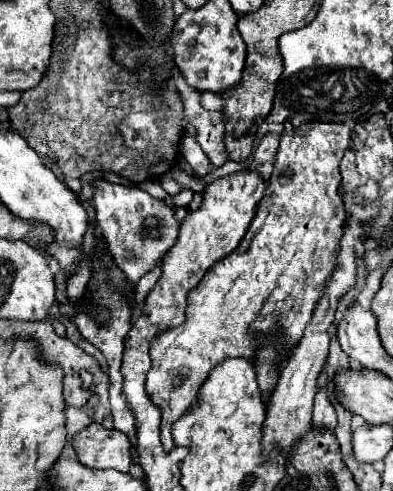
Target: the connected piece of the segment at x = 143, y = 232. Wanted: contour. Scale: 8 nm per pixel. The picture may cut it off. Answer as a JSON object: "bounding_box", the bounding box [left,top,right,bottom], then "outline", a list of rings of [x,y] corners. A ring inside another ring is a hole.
{"bounding_box":[92,179,180,283],"outline":[[[96,179],[92,189],[92,207],[96,211],[98,227],[108,243],[108,251],[126,277],[132,283],[138,283],[140,277],[150,271],[176,241],[180,223],[176,221],[174,209],[166,201],[156,199],[146,191],[128,185],[114,185],[106,179]]]}

